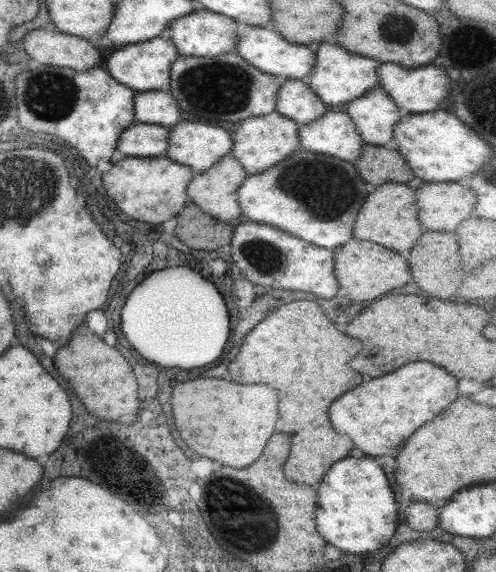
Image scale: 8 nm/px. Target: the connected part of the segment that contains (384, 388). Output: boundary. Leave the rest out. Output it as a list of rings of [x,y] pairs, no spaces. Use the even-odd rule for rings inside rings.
[[[414,361],[410,365],[402,365],[390,375],[370,379],[368,383],[340,395],[330,405],[328,417],[332,427],[338,433],[346,433],[366,456],[388,455],[395,458],[406,437],[436,417],[440,409],[450,405],[450,401],[454,401],[458,395],[456,379],[444,369],[426,361]]]

